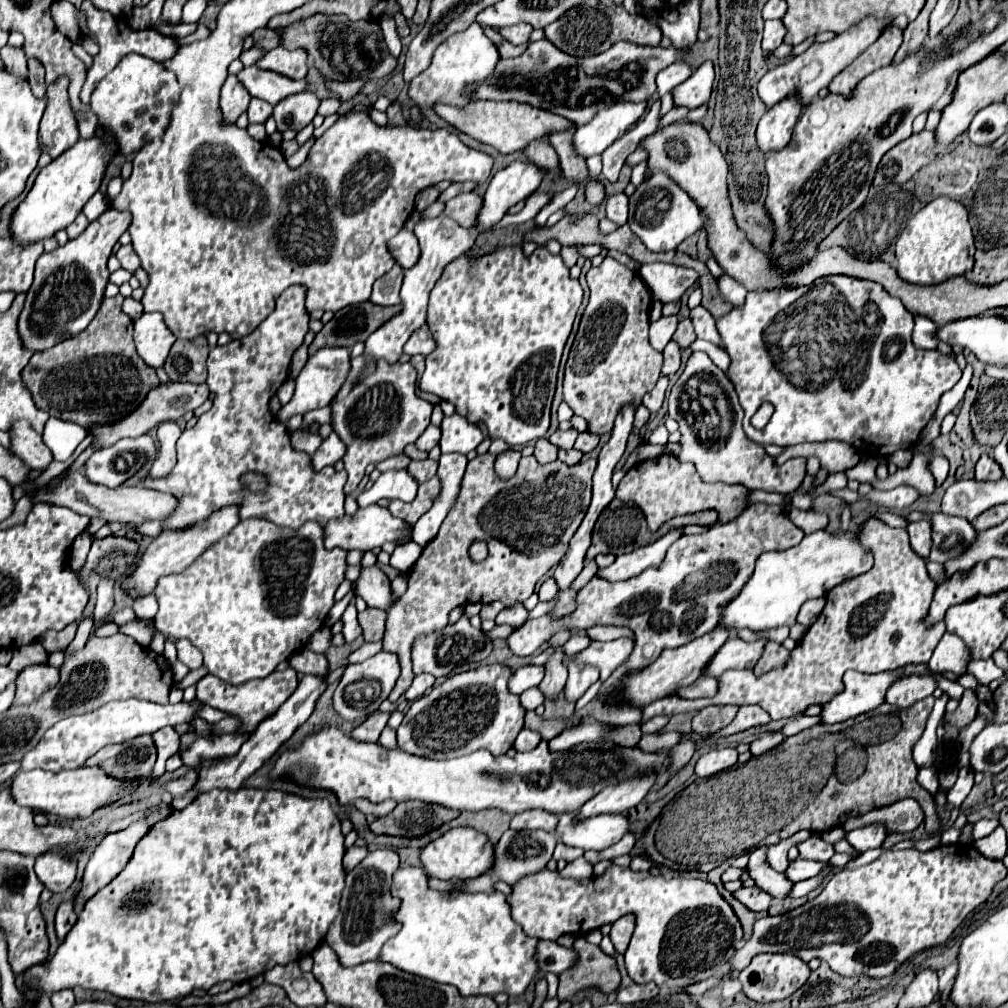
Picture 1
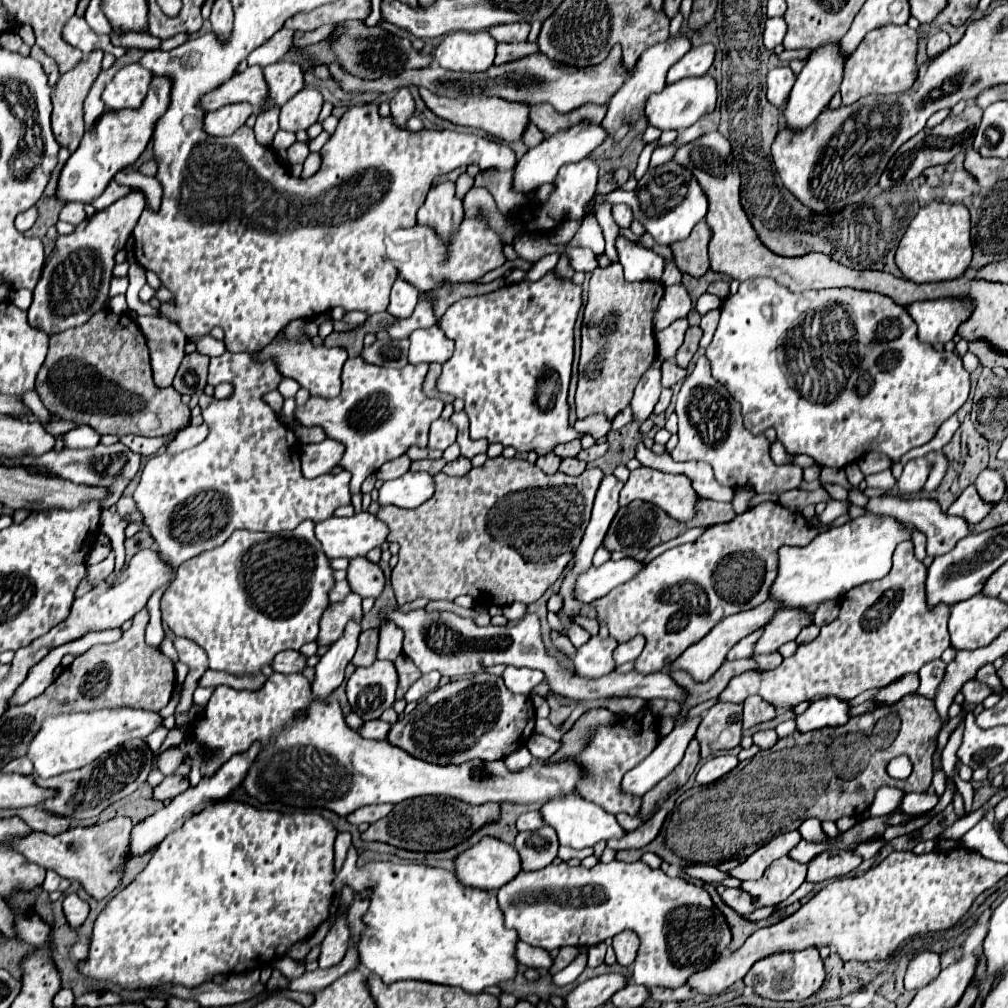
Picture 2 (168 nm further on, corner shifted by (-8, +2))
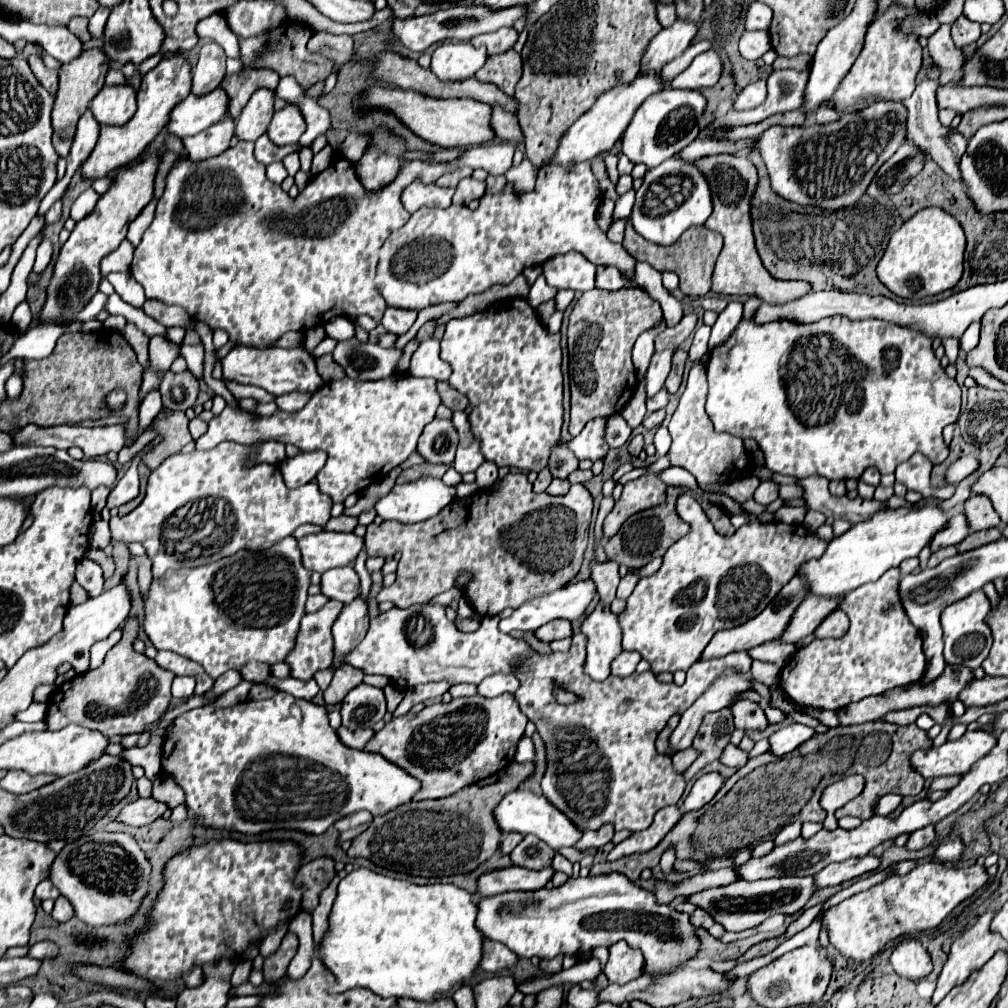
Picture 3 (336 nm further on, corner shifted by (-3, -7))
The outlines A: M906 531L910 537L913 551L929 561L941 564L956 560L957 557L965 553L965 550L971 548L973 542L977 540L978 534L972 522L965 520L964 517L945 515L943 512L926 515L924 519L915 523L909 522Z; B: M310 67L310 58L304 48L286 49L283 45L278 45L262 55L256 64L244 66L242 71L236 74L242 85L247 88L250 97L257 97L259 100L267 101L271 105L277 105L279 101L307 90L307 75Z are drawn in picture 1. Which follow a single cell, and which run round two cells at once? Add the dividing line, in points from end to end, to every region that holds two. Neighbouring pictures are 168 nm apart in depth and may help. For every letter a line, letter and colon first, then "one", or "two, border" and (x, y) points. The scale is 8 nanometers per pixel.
A: two, border (929, 515), (931, 523), (931, 548), (928, 558)
B: two, border (256, 63), (261, 68), (269, 68), (286, 76), (298, 79), (304, 78)

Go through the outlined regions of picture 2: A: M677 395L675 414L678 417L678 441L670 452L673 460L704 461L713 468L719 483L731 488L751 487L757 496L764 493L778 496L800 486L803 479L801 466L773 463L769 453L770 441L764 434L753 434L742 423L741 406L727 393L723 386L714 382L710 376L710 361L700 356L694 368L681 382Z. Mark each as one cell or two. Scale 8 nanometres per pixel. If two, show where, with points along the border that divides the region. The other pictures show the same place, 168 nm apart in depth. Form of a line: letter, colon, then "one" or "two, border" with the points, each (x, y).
A: one

